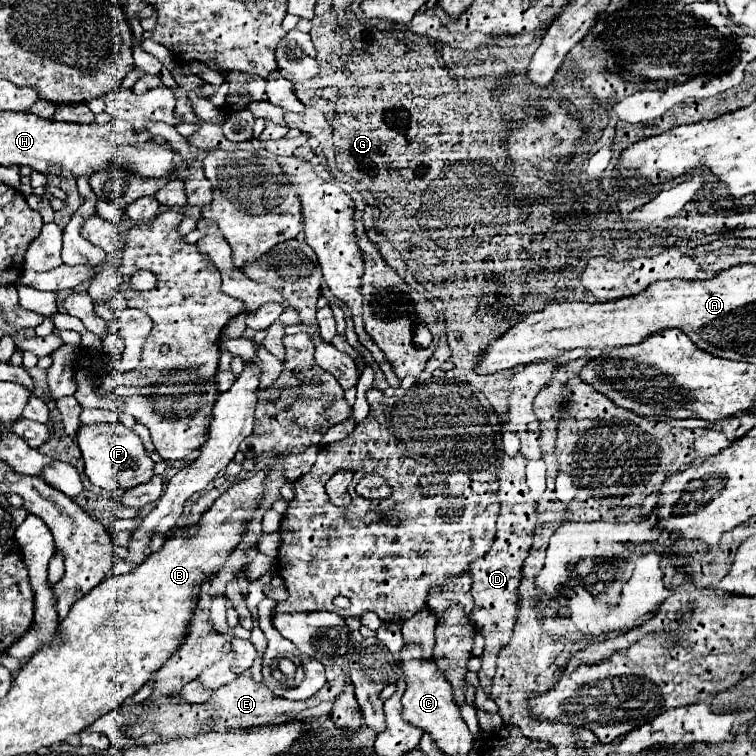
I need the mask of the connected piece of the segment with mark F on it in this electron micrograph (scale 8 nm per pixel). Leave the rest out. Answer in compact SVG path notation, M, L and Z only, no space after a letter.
M120 422L80 426L78 434L76 434L76 444L80 446L80 452L82 452L82 458L86 464L84 472L94 486L100 486L106 490L112 490L112 486L130 490L132 486L144 484L154 476L154 472L152 472L154 462L146 454L142 440L136 436L134 430L124 428Z

